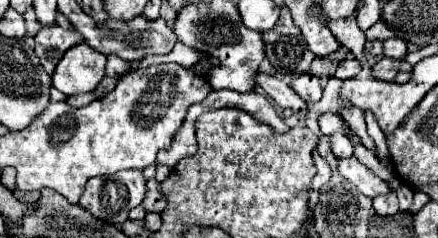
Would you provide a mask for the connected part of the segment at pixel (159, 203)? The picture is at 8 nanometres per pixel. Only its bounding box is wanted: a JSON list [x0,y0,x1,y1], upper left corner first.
[142,178,166,212]

